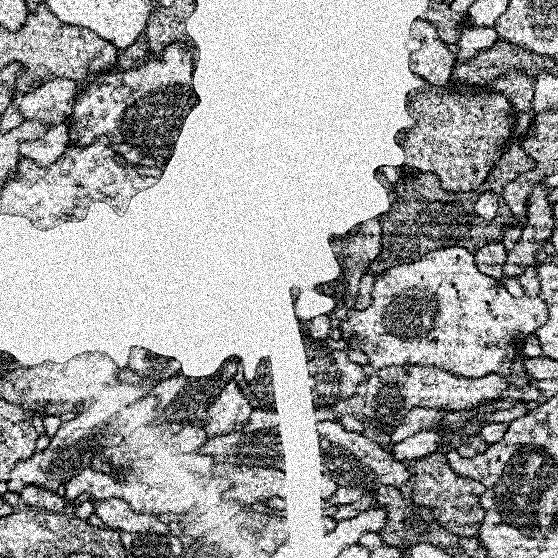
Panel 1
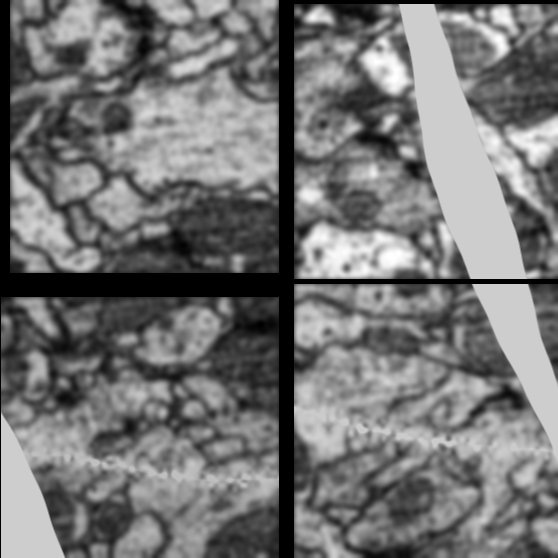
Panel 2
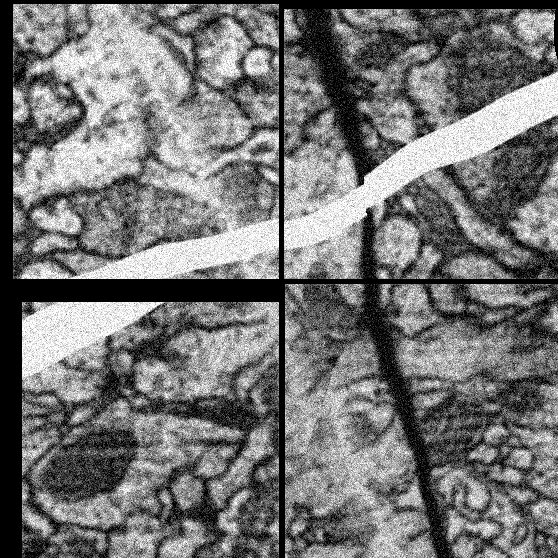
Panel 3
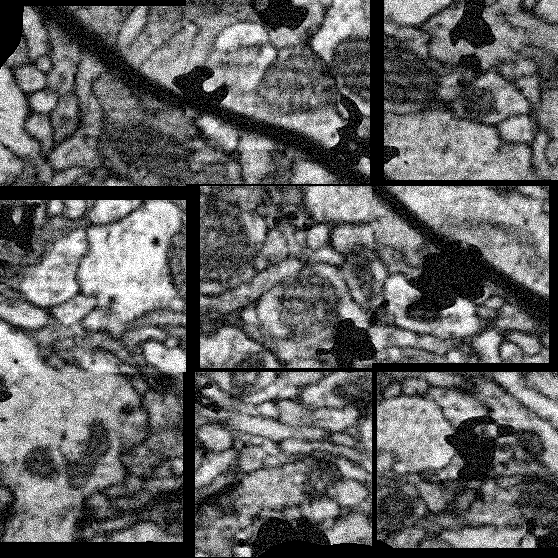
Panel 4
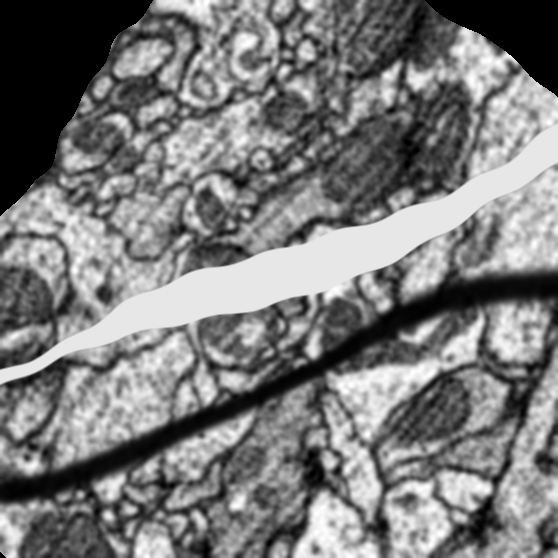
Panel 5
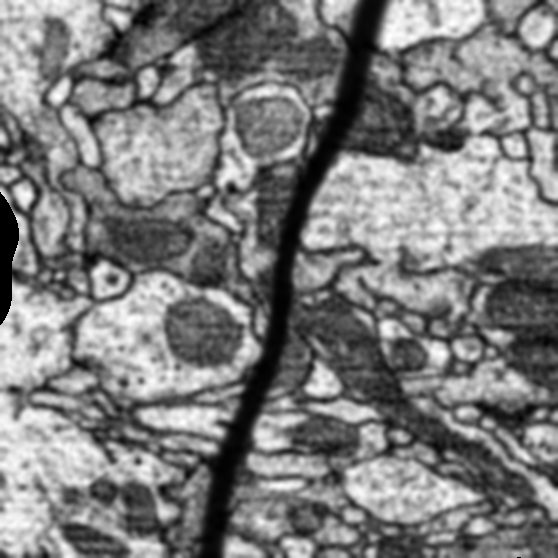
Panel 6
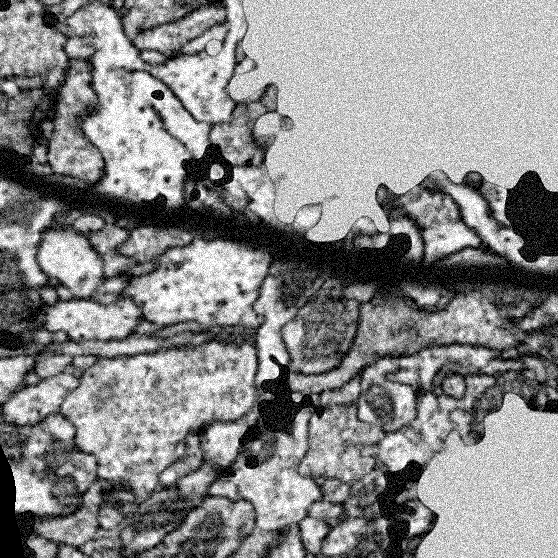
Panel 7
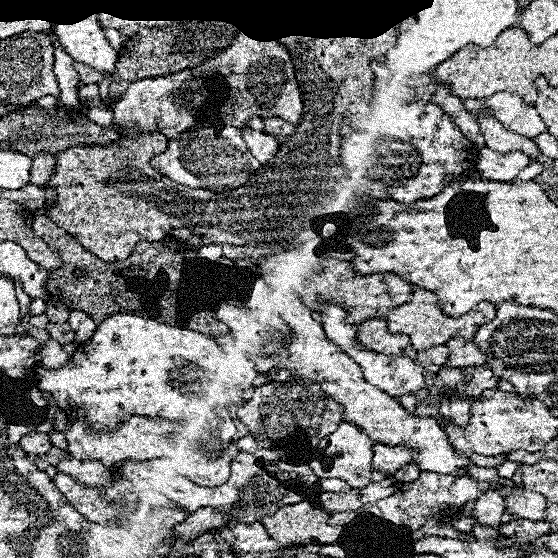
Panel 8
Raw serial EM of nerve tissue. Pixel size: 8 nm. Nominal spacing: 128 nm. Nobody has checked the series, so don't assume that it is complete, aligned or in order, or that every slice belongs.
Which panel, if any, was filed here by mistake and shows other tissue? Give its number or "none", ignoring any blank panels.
none

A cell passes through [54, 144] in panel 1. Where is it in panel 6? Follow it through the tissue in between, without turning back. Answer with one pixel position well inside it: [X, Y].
[514, 147]

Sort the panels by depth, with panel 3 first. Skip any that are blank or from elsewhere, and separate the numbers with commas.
3, 7, 5, 2, 8, 1, 6, 4

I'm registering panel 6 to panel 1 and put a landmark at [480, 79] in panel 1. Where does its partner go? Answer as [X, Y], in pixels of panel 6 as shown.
[123, 95]

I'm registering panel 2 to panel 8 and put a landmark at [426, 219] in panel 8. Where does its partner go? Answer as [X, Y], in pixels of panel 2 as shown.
[102, 106]

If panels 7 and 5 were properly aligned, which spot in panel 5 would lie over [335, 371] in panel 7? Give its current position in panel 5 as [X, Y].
[202, 258]

